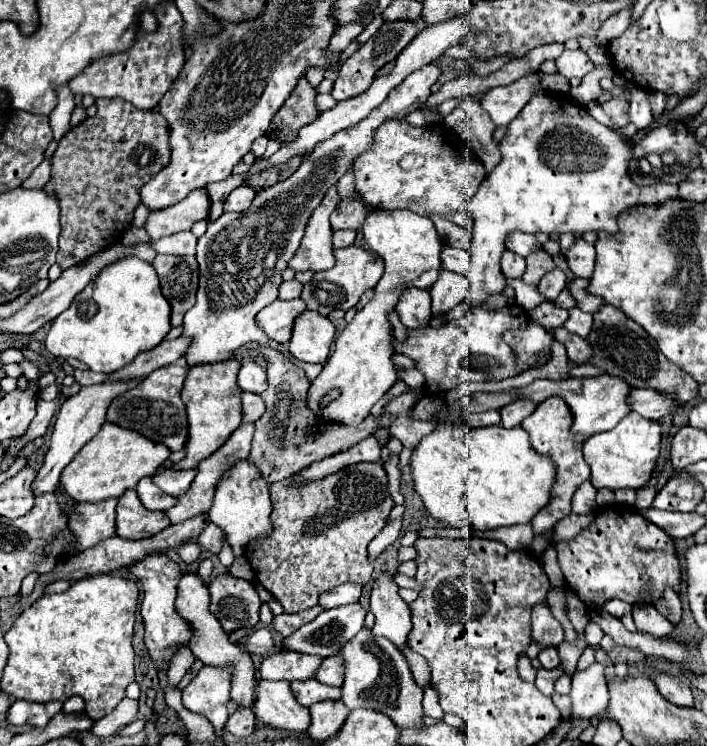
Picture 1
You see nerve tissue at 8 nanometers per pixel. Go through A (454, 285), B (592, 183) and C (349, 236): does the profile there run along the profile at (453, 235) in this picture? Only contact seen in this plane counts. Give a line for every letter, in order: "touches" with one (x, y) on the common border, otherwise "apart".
A: apart
B: touches (470, 242)
C: apart

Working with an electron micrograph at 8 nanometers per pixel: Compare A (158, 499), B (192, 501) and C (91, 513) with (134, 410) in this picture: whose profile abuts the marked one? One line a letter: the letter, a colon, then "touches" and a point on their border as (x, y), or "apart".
A: apart
B: apart
C: apart

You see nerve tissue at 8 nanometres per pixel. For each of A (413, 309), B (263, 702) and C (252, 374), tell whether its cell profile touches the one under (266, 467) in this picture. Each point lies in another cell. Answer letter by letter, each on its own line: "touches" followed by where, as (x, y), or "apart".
A: apart
B: apart
C: touches (266, 380)

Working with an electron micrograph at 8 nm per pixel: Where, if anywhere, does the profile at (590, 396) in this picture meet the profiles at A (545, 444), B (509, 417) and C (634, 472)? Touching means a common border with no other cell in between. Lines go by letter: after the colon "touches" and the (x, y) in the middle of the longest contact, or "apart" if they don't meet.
A: touches (570, 412)
B: touches (525, 398)
C: touches (611, 428)

